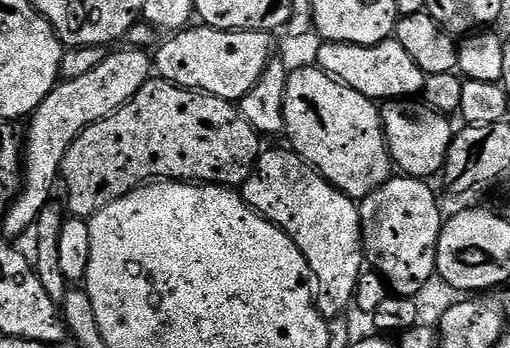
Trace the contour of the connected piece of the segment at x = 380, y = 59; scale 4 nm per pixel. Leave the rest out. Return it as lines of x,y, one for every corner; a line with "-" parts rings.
396,41
377,43
371,47
355,43
323,42
318,51
317,66
338,82
356,89
364,97
375,101
406,101
409,95
421,96
426,83
425,73
404,53

